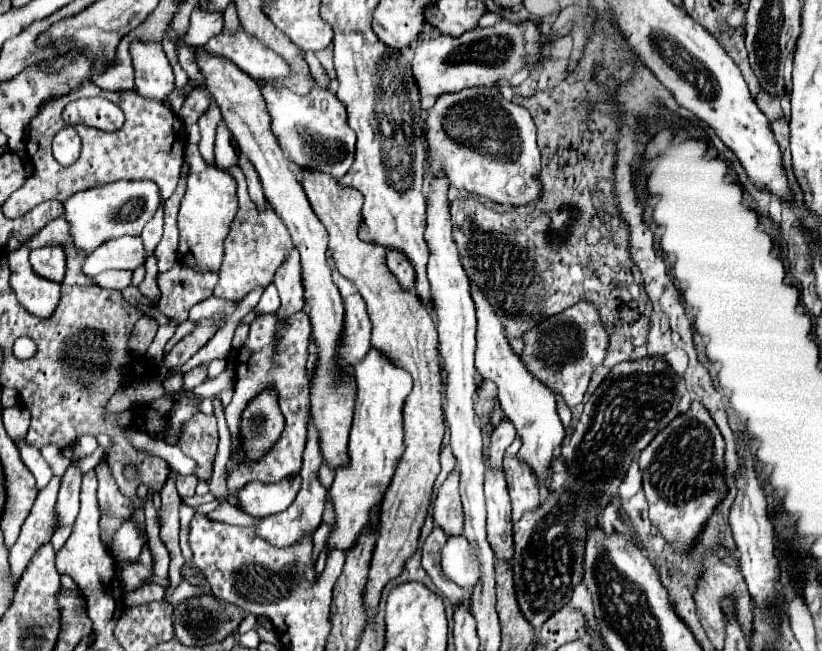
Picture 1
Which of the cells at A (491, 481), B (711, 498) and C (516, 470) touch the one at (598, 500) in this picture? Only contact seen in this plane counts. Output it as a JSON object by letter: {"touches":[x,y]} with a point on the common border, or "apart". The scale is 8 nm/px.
{"A":{"touches":[513,542]},"B":{"touches":[655,436]},"C":{"touches":[530,509]}}

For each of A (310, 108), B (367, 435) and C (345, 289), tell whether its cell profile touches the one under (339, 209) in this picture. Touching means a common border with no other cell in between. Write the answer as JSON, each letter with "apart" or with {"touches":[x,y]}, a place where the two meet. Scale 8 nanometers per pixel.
{"A":{"touches":[318,172]},"B":{"touches":[401,413]},"C":{"touches":[347,279]}}

